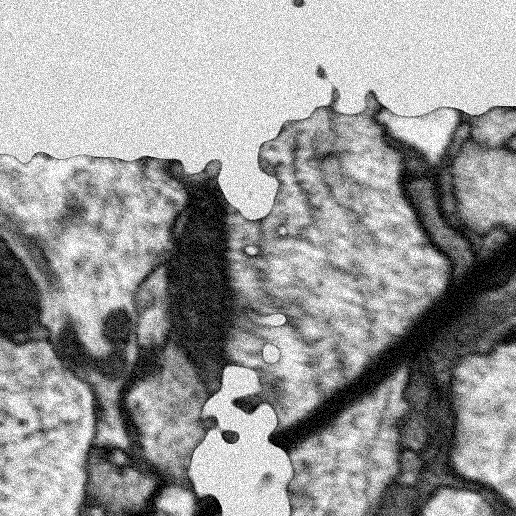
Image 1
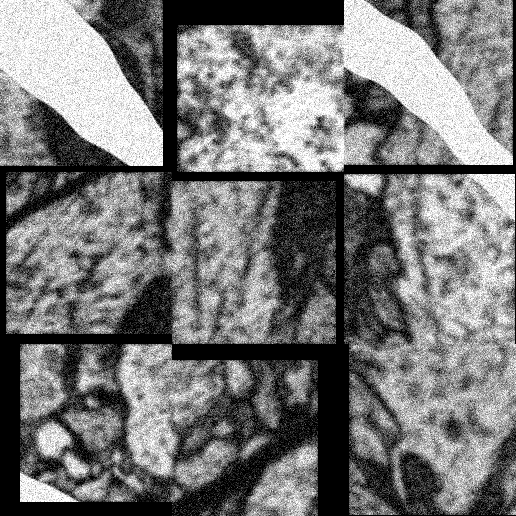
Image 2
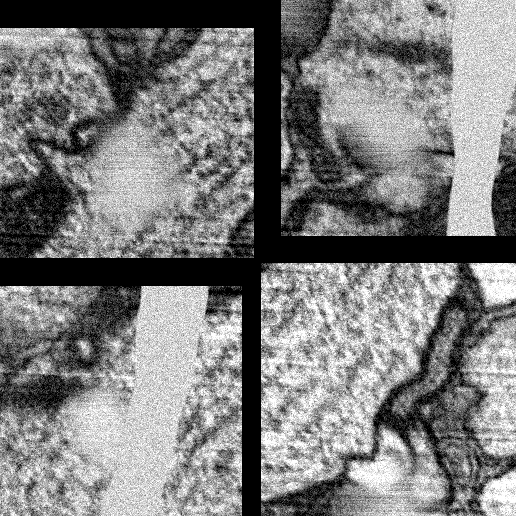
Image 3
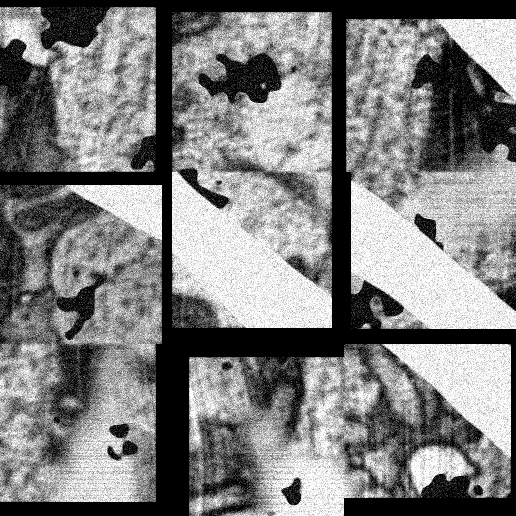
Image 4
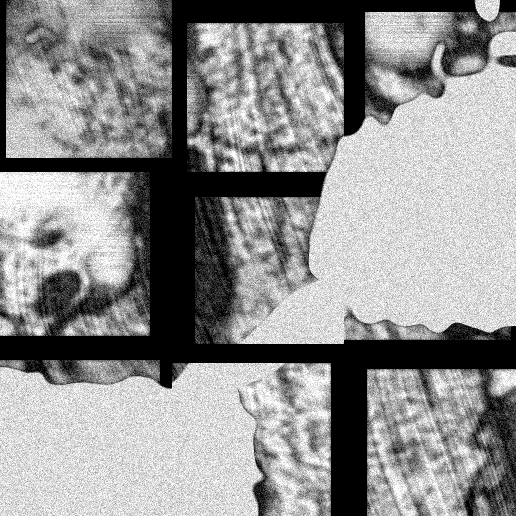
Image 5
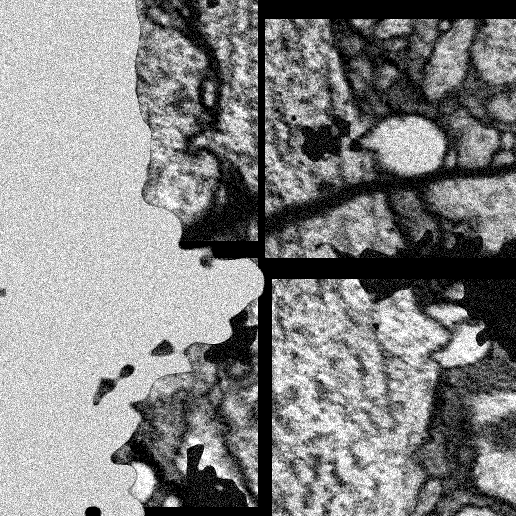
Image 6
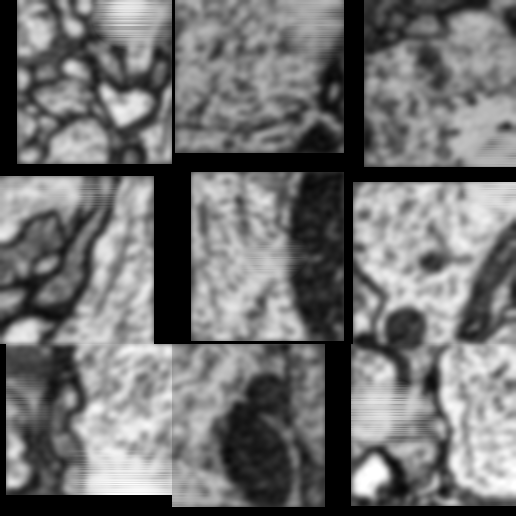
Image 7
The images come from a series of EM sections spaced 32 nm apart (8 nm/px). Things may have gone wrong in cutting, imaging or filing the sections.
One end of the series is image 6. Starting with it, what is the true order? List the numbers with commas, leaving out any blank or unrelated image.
6, 4, 3, 1, 2, 7, 5

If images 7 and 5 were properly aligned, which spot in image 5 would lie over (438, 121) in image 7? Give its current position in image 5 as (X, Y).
(93, 98)

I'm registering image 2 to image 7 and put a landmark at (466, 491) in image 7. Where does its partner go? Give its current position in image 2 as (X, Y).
(142, 470)

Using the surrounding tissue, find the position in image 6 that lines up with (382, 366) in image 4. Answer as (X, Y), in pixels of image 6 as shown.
(466, 28)

